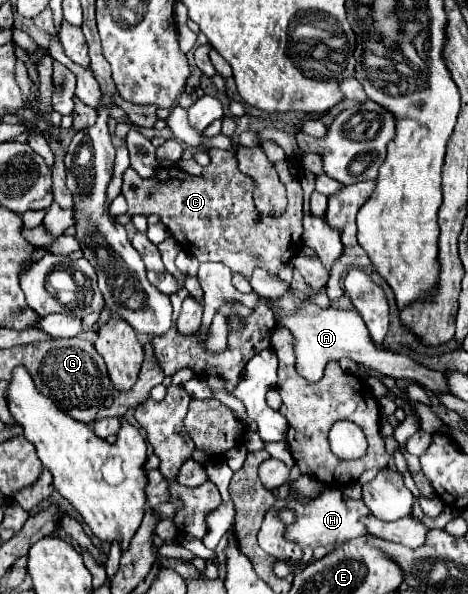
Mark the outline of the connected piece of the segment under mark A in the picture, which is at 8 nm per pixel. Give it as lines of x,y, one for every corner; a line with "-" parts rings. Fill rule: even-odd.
294,291
294,297
282,297
272,299
274,305
280,307
280,323
290,329
296,337
296,369
302,377
310,381
318,381
322,377
322,371
330,359
338,361
342,357
350,357
356,363
362,363
364,367
384,373
394,379
412,379
426,387
428,391
448,391
446,377
440,371
428,369
424,365
418,365
414,359
406,355
396,355
390,351
380,351
370,341
370,333
358,315
356,309
352,311
338,311
338,309
320,309
314,303
308,303
310,293

